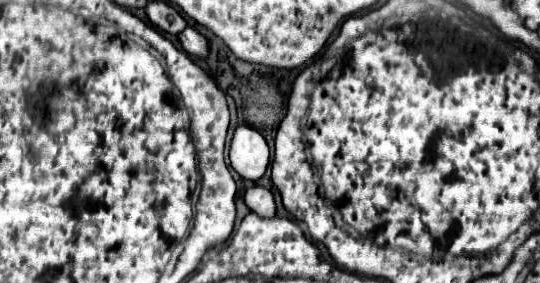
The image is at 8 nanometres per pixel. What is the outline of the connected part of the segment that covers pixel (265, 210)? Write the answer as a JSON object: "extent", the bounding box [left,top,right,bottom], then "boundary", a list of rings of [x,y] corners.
{"extent":[245,186,275,218],"boundary":[[[253,186],[245,192],[245,204],[247,208],[261,216],[261,218],[273,218],[275,216],[275,202],[273,202],[273,194],[271,190],[263,188],[263,186]]]}

